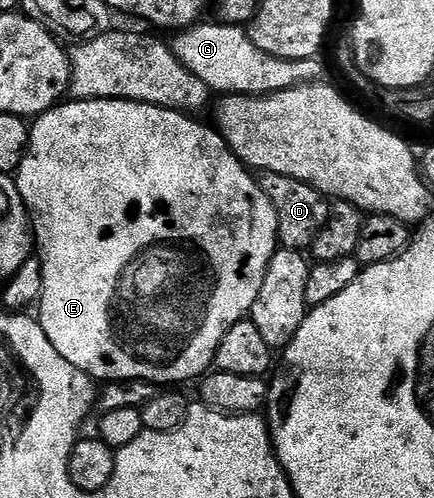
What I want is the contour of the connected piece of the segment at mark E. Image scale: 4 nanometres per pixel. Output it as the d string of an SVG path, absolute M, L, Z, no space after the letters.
M74 99L64 100L56 104L55 108L47 113L41 113L34 118L29 129L29 140L27 142L27 153L23 156L17 170L17 184L21 199L27 205L27 212L31 215L31 228L37 246L37 259L41 263L41 275L43 276L43 290L37 302L37 320L39 326L49 335L49 343L57 351L61 351L63 358L73 367L85 371L99 383L118 383L120 381L149 381L156 387L179 387L182 381L194 382L202 378L214 366L215 352L225 339L225 331L233 327L238 321L244 320L250 314L251 309L257 303L257 295L261 295L261 283L265 283L265 271L269 271L269 263L273 259L276 249L280 248L279 228L277 227L277 211L273 211L273 203L261 191L258 180L253 176L252 170L240 161L238 155L225 143L225 139L219 134L218 129L210 124L202 125L195 121L194 116L177 109L163 109L160 105L146 105L140 101L77 101Z

